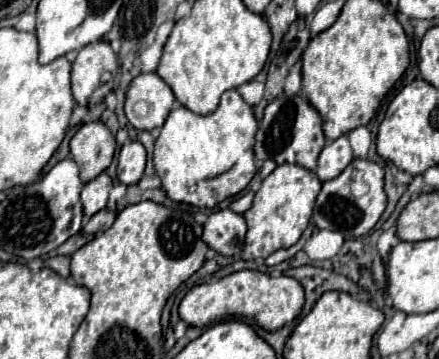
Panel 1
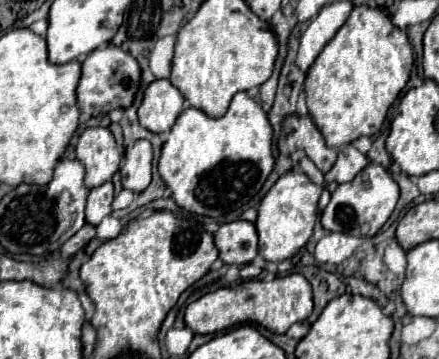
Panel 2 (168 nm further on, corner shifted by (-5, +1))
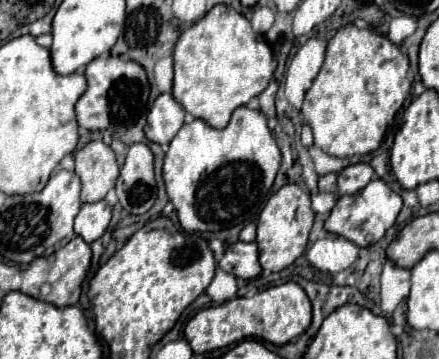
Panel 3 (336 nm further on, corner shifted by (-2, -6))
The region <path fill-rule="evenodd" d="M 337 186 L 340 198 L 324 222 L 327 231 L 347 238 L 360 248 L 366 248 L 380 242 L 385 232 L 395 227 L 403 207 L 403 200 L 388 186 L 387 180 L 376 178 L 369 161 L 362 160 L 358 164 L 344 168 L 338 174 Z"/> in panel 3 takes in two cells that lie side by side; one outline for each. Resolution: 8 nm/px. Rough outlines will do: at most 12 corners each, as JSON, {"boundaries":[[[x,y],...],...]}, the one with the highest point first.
{"boundaries":[[[362,160],[338,174],[340,196],[363,190],[376,173]],[[375,178],[340,196],[325,229],[360,248],[395,227],[403,200]]]}

